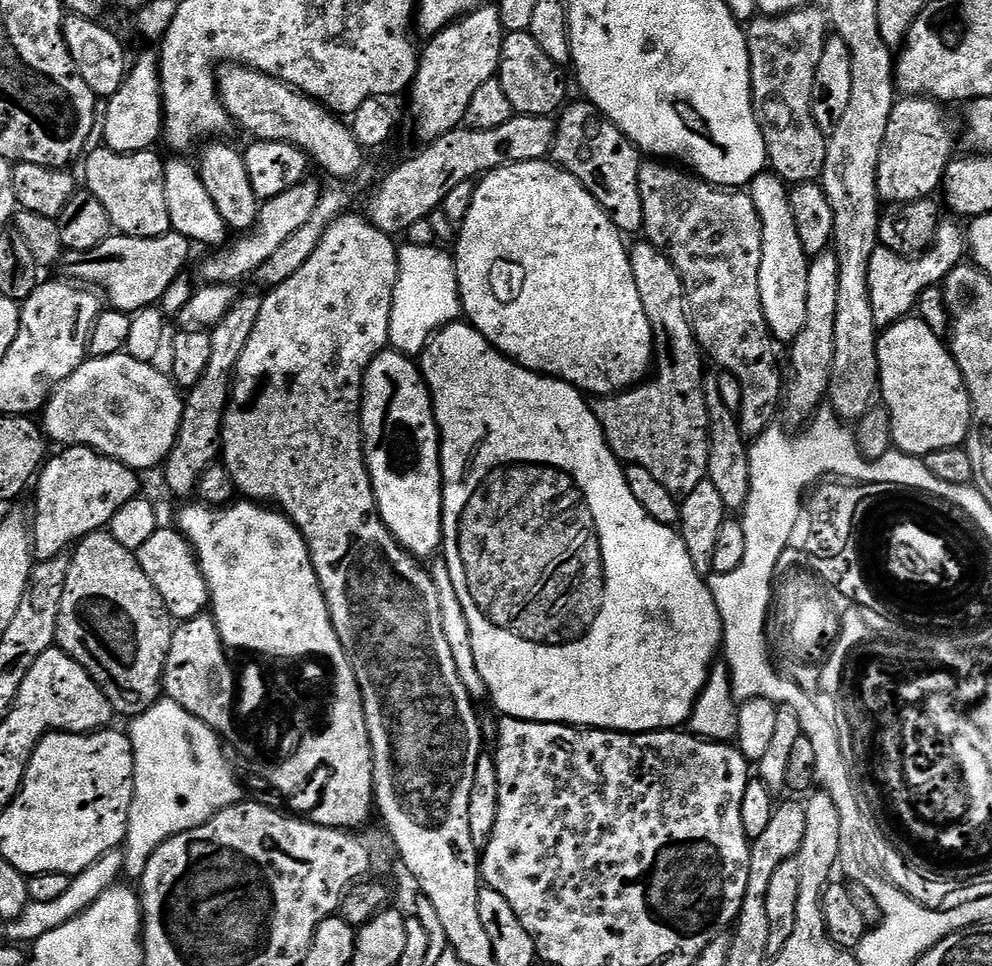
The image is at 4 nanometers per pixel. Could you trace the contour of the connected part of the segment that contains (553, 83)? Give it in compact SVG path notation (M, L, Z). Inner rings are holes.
M510 32L505 35L498 79L515 115L555 117L569 99L564 72L565 69L554 63L528 32Z

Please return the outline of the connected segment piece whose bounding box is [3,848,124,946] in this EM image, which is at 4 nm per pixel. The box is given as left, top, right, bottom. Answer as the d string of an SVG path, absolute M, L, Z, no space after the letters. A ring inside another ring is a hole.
M120 848L110 850L98 858L86 870L82 870L77 876L71 877L68 882L66 894L62 898L54 898L54 902L30 902L18 918L7 921L3 925L5 941L15 942L20 946L31 946L35 944L42 934L50 934L50 930L58 930L58 926L66 926L78 914L82 914L91 904L98 902L106 890L117 887L124 876L124 852ZM17 940L17 941L16 941ZM25 944L25 945L24 945Z

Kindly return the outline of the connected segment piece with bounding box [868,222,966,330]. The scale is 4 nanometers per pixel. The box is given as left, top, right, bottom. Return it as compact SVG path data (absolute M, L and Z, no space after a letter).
M941 223L936 231L936 242L927 252L920 253L918 258L899 256L894 250L878 246L870 254L870 310L874 310L874 322L877 329L889 328L905 319L917 307L919 296L928 287L943 285L944 280L966 256L966 232L956 224Z

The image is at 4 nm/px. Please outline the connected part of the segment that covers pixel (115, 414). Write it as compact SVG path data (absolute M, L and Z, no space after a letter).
M127 354L118 356L92 356L85 359L82 366L78 366L78 370L74 370L74 374L70 374L70 378L66 378L66 382L62 382L55 390L47 404L42 409L42 427L45 437L49 441L57 440L60 446L75 446L77 448L92 448L96 452L100 452L104 456L114 458L118 462L122 462L127 468L143 470L143 468L159 469L164 461L168 459L170 450L175 446L178 438L178 430L182 422L182 410L184 409L184 396L181 389L177 388L176 383L172 381L171 375L167 371L159 372L155 363L139 361Z

